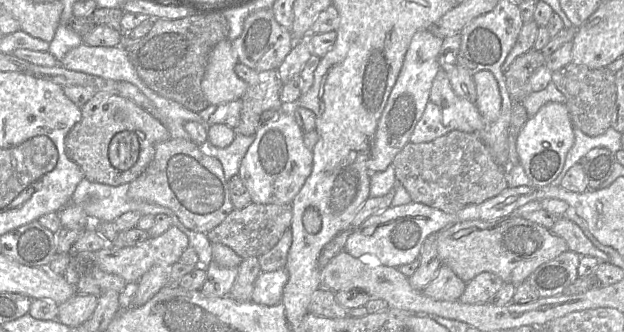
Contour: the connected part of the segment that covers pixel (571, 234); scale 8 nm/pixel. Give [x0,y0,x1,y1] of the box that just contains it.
[549,216,608,262]

